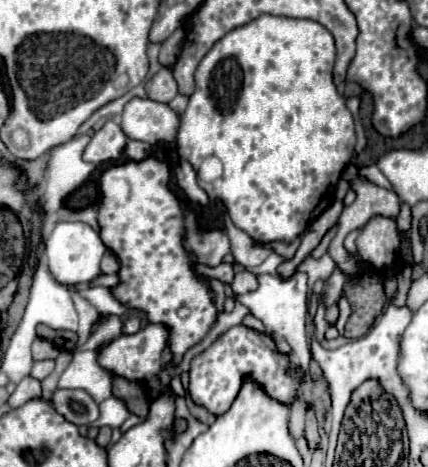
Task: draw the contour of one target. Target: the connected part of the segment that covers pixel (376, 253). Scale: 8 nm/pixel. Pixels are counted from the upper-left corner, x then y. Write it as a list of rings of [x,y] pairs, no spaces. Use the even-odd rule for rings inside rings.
[[[375,215],[367,221],[361,229],[359,237],[355,239],[359,257],[371,267],[387,267],[395,261],[401,245],[401,237],[397,233],[395,219]]]

